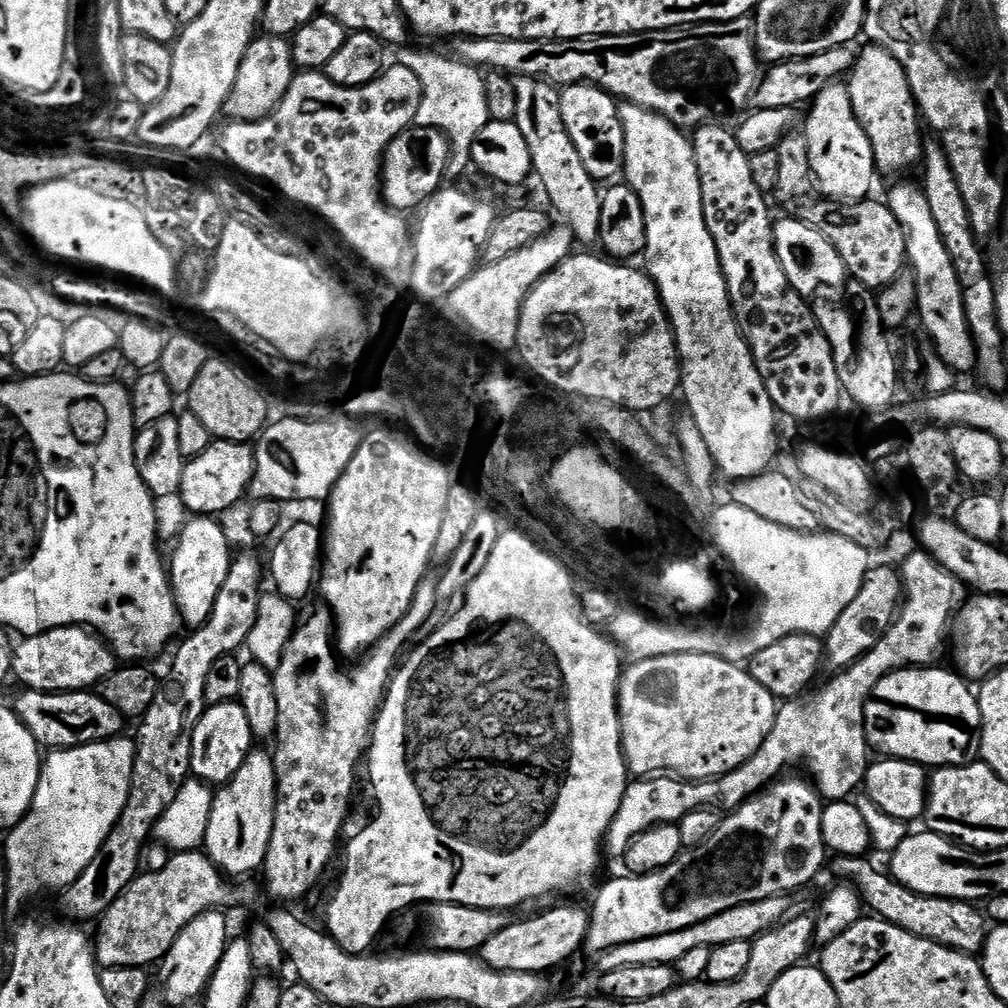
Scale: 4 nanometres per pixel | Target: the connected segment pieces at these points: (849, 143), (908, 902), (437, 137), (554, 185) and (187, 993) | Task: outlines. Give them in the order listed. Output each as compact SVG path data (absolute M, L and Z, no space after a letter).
M844 82L828 84L811 101L808 121L804 124L803 147L809 150L812 179L827 199L841 202L863 200L869 195L872 183L878 180L874 150L852 109L848 85Z
M836 856L833 859L832 872L841 876L860 893L861 901L873 908L875 915L881 920L890 922L902 930L948 948L956 948L959 952L976 954L988 941L990 921L983 911L980 912L975 903L966 900L947 900L937 896L923 896L895 880L891 871L875 868L864 856Z
M413 126L398 134L384 152L382 195L385 204L401 214L409 214L417 207L416 212L445 183L448 160L451 157L452 147L438 130Z
M529 76L515 77L518 110L514 123L522 130L522 138L526 138L526 146L530 146L532 171L535 179L540 179L548 200L552 203L551 211L561 216L563 223L572 232L573 241L577 245L595 245L600 238L600 219L602 218L602 192L597 181L586 174L586 166L582 166L582 158L570 142L570 134L566 134L566 122L562 122L562 106L560 105L561 89L549 84L546 80L535 80Z
M219 909L198 915L185 930L182 930L174 945L164 956L159 971L161 970L164 998L170 1005L182 1006L196 997L199 999L205 993L213 972L230 943L225 916L227 915Z

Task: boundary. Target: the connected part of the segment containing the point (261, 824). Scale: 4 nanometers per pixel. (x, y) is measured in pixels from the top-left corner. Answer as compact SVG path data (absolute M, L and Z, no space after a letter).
M259 750L249 752L242 770L230 778L228 784L223 785L213 798L213 809L210 810L210 822L206 826L206 836L203 847L206 854L216 864L216 867L228 878L248 878L251 872L259 873L264 867L266 850L270 846L270 838L274 830L276 817L276 761Z

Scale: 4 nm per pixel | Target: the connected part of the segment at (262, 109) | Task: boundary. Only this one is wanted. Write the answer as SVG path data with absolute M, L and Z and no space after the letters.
M260 34L249 44L246 54L242 58L242 66L238 66L238 78L234 78L234 86L228 95L226 112L229 112L233 121L237 120L261 120L270 115L282 102L286 90L290 86L294 75L292 63L292 46L285 37Z

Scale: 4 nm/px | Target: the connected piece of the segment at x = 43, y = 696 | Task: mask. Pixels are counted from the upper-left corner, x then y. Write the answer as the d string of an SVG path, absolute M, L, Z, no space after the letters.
M32 689L21 691L14 711L24 725L34 734L36 743L48 750L77 748L114 740L126 724L126 717L110 702L106 702L92 690L83 692L38 692Z

